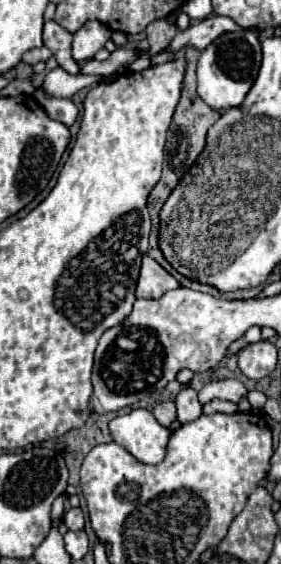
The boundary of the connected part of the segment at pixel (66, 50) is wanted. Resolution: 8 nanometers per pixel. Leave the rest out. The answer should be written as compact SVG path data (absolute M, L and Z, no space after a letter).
M47 20L45 28L43 28L43 42L53 52L53 56L57 58L59 64L71 66L71 74L79 74L79 64L71 56L73 34L69 30L65 30L55 20Z

